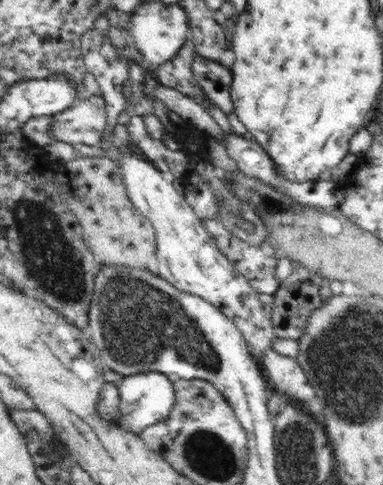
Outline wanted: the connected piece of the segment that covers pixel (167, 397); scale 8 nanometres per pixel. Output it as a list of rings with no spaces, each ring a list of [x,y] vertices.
[[[142,372],[128,375],[117,385],[120,394],[120,418],[114,420],[116,425],[124,427],[126,431],[140,434],[147,426],[156,424],[170,414],[175,404],[175,389],[173,379],[160,372]]]

